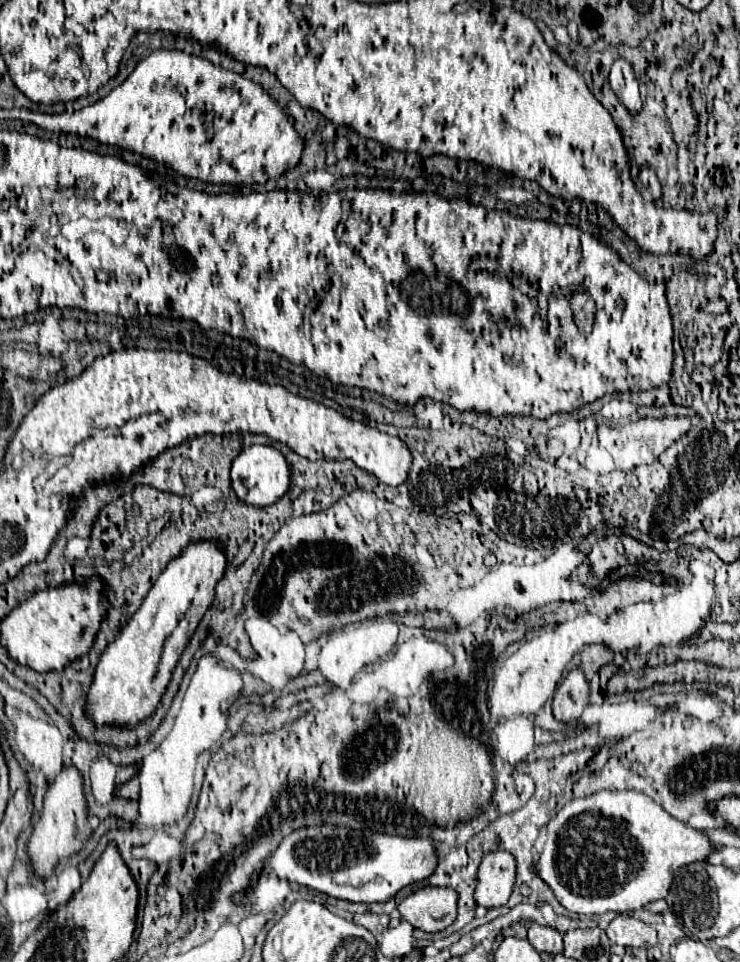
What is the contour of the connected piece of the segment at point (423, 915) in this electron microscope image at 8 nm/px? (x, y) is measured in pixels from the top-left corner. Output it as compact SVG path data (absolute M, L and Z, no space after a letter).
M423 887L399 905L401 917L423 931L443 931L457 917L457 893L447 887Z

